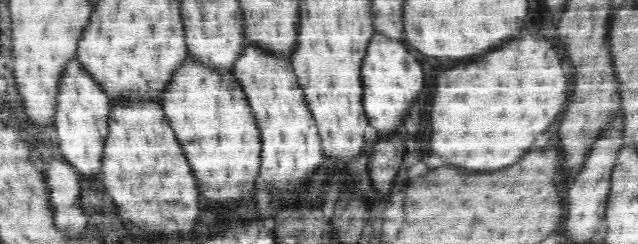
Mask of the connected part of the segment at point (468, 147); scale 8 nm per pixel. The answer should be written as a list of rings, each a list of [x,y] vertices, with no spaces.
[[[526,35],[520,41],[514,41],[514,43],[502,47],[498,51],[492,51],[492,53],[484,55],[476,63],[452,67],[452,69],[448,69],[448,71],[444,71],[442,75],[436,77],[436,93],[434,93],[432,109],[430,109],[430,129],[432,129],[432,135],[430,135],[430,141],[428,141],[428,149],[430,149],[432,155],[436,155],[440,159],[446,159],[450,165],[466,167],[468,171],[494,171],[494,169],[502,169],[506,165],[516,163],[522,155],[528,153],[528,149],[532,147],[536,135],[540,135],[542,131],[546,131],[554,123],[554,119],[562,111],[566,99],[568,99],[568,79],[566,79],[566,73],[564,73],[564,67],[562,67],[562,57],[558,55],[556,47],[552,47],[552,43],[546,41],[546,38],[540,39],[540,37]]]

